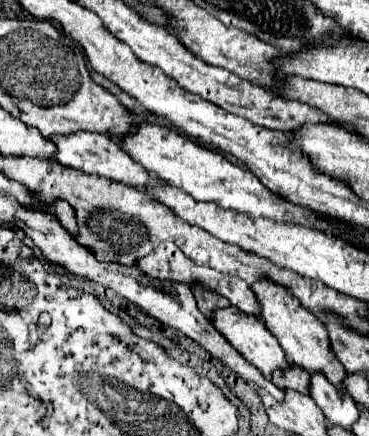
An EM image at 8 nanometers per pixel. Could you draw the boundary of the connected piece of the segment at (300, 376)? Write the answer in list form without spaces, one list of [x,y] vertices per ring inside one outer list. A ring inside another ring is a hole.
[[[291,364],[287,370],[275,372],[271,380],[281,390],[295,390],[295,392],[307,394],[307,388],[309,388],[309,372],[305,372],[305,368],[297,364]]]

